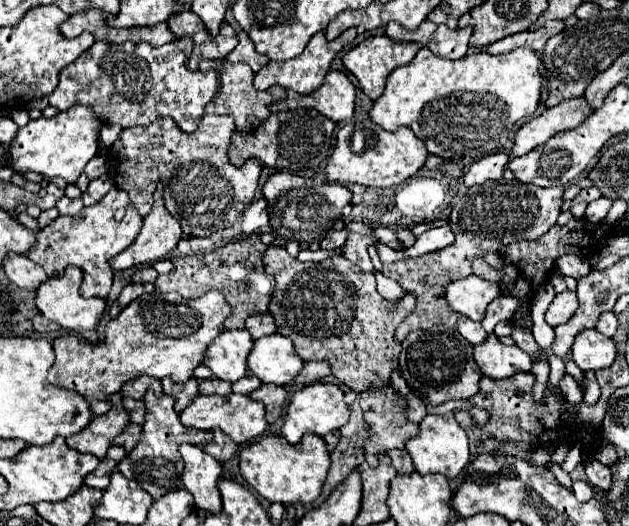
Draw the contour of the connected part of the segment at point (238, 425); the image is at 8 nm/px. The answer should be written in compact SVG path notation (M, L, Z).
M198 394L188 408L184 408L184 412L180 414L180 422L184 426L194 426L198 430L214 430L220 428L222 432L226 432L236 444L244 444L248 440L254 440L258 436L262 436L262 432L266 430L266 416L264 416L264 404L248 398L246 394L228 394L228 396L202 396Z

